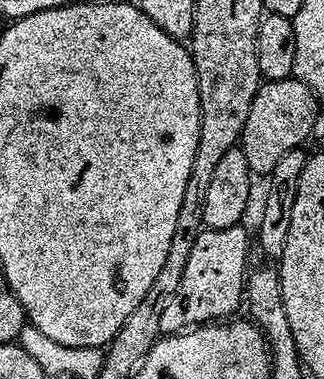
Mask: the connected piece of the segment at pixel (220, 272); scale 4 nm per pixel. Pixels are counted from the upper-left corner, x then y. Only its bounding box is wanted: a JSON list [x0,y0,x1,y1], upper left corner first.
[160,225,250,335]

